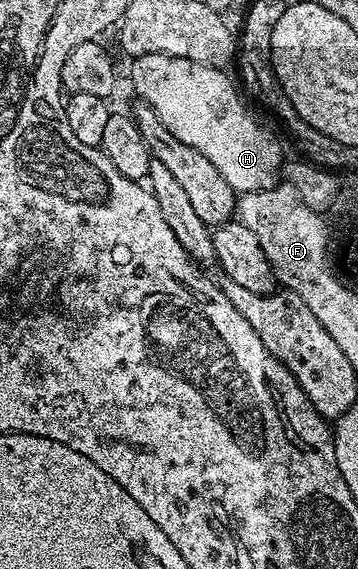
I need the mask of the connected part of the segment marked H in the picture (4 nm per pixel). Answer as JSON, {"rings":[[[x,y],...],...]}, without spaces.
{"rings":[[[143,54],[136,57],[132,64],[133,88],[141,95],[138,97],[149,104],[155,114],[159,114],[159,122],[163,122],[163,126],[167,126],[167,130],[171,130],[171,134],[175,134],[179,142],[195,146],[195,150],[199,150],[203,158],[208,158],[211,166],[215,166],[215,170],[219,170],[219,174],[227,178],[234,192],[258,192],[277,187],[283,176],[281,144],[245,109],[238,85],[233,85],[222,69],[203,66],[187,58],[175,58],[171,54]]]}

